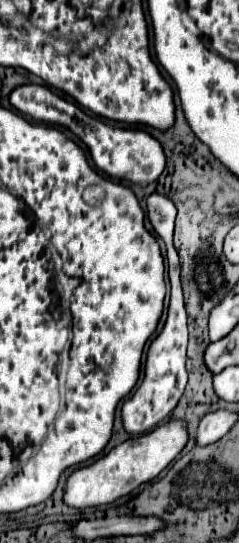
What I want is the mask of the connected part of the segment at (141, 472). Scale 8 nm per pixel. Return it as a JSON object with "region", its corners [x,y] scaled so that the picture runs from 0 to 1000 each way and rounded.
{"region":[[[711,775],[669,786],[653,786],[628,797],[544,805],[536,812],[477,823],[452,838],[427,838],[385,856],[351,856],[285,875],[259,926],[310,937],[360,937],[360,934],[410,934],[452,930],[561,901],[577,901],[594,890],[619,890],[644,882],[778,820],[787,794],[778,779],[762,775]]]}

